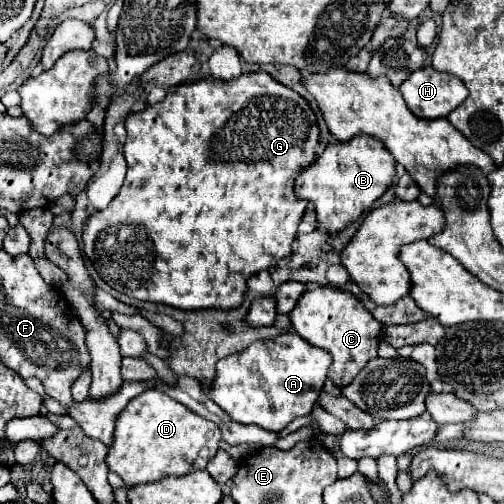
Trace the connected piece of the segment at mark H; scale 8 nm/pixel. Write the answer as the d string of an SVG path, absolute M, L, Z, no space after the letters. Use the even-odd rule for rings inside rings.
M432 67L414 71L400 85L400 93L408 109L416 117L424 119L448 117L450 111L454 111L468 97L468 89L458 77L440 73Z

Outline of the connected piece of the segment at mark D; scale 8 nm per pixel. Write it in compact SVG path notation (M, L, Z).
M150 389L134 397L118 415L114 445L108 451L106 465L110 471L118 473L126 485L136 487L156 483L168 475L180 477L196 469L206 469L208 461L214 459L218 451L218 443L220 435L214 423L194 415L194 411L168 395Z

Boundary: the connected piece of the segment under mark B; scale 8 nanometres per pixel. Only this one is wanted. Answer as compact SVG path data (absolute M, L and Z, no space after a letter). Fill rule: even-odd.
M358 135L346 143L330 143L324 153L296 177L294 193L308 199L316 207L318 225L328 233L340 233L352 225L394 181L394 157L366 135Z

